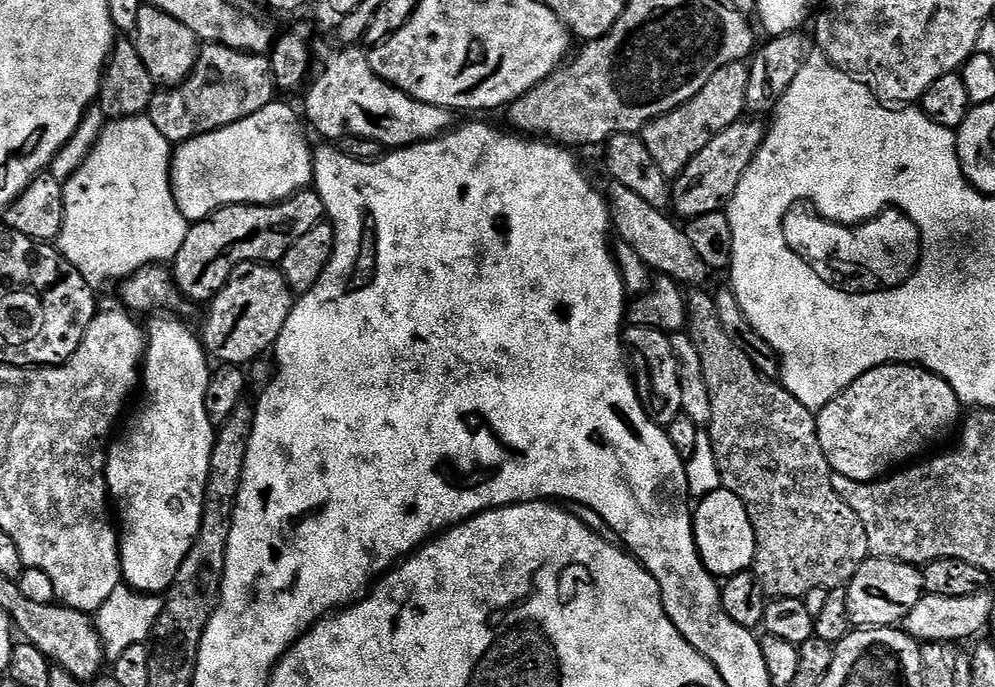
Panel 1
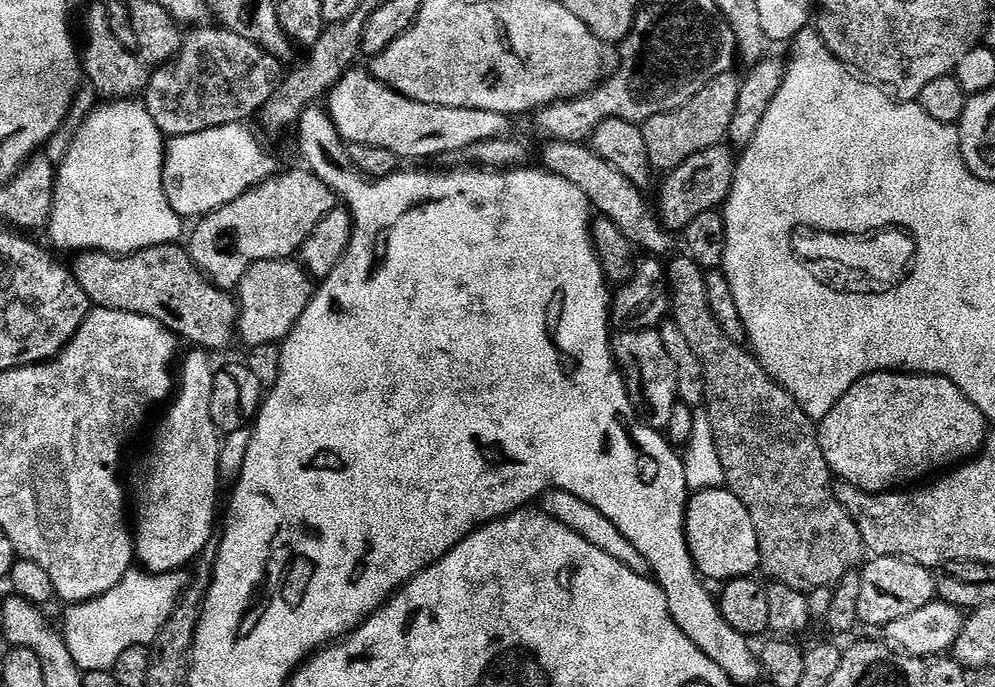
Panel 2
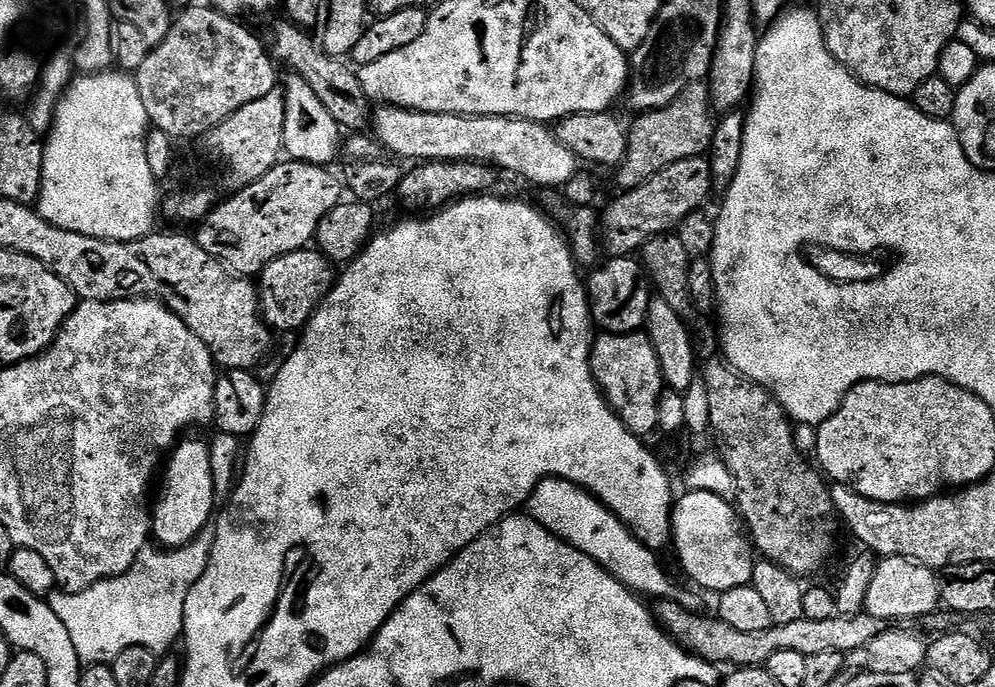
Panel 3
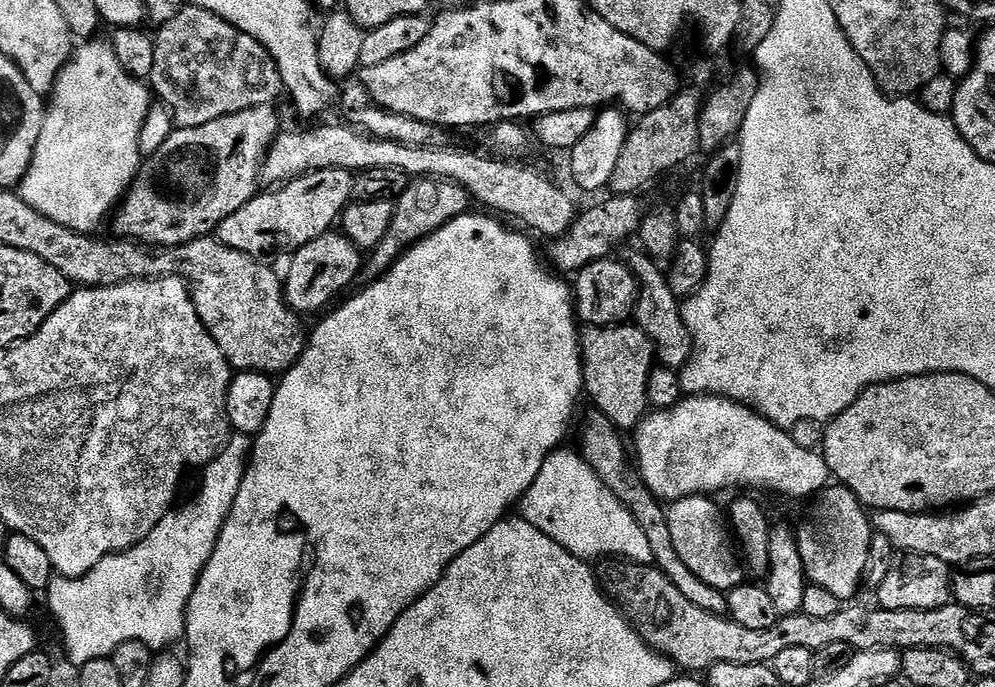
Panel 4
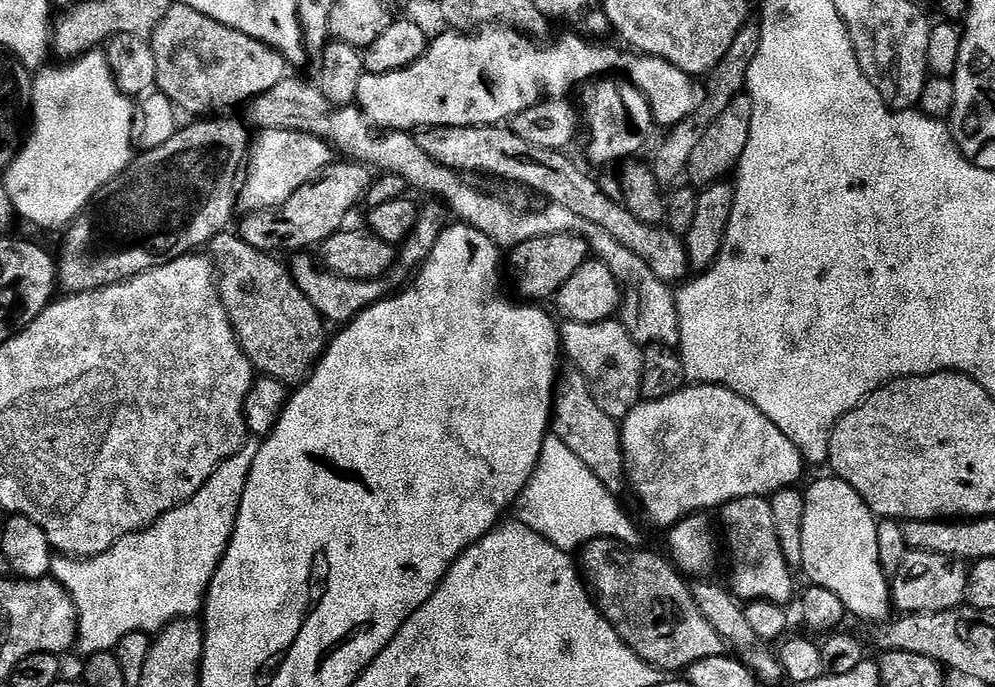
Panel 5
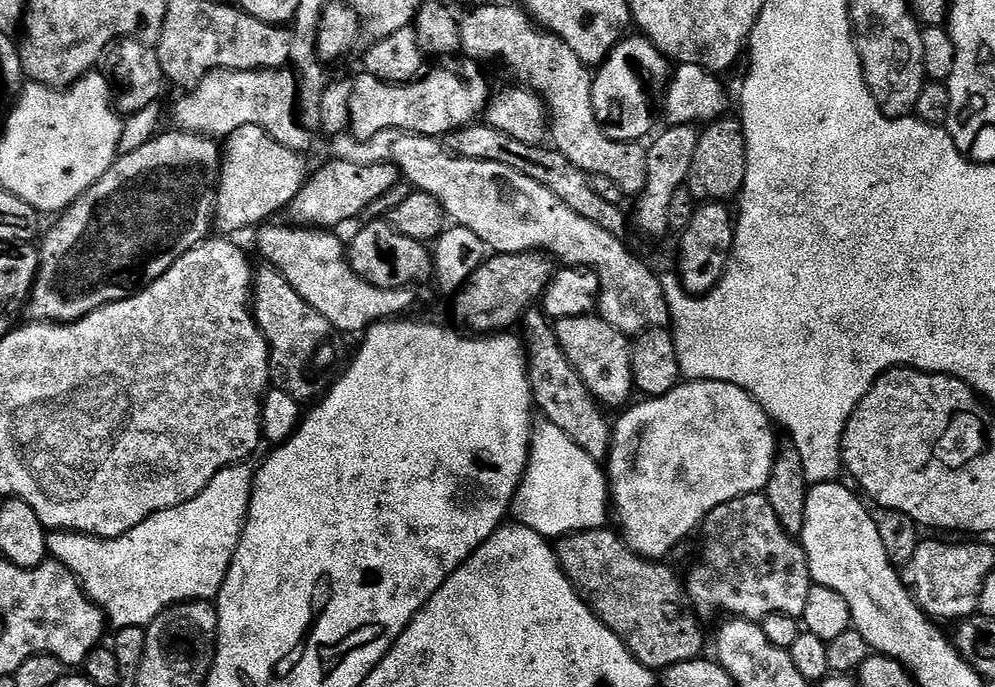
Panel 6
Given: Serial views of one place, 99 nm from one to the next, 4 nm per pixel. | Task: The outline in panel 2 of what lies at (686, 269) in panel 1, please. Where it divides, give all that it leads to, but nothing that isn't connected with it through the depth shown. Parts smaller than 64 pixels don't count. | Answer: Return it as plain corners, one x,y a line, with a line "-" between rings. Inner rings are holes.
553,140
545,143
543,167
549,172
553,172
558,178
566,178
571,187
582,190
585,198
589,200
591,207
597,213
606,218
610,218
610,222
614,222
614,226
621,228
626,234
626,238
637,249
640,248
641,253
647,254
652,258
664,258
673,251
672,240
673,233
669,232
660,222
659,215
655,211
648,209
648,204
644,201
645,193
634,182
630,182
630,178
626,178
626,174
618,174
618,170
614,166
610,166
610,162
606,162
602,158
598,158
598,154
592,151
587,143
575,144
574,142
558,142

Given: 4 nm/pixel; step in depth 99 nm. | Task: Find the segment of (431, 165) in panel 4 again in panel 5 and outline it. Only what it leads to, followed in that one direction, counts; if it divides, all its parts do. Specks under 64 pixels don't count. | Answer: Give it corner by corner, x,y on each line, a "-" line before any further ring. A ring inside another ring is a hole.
273,128
257,131
254,139
251,141
250,151
246,157
248,177
245,180
243,177
242,183
238,188
239,211
247,214
250,212
261,212
267,208
281,208
286,202
286,198
290,198
290,194
294,194
294,190
306,186
306,182
316,179
320,173
326,171
333,163
334,149
324,140
314,138
310,134
302,134
294,130
274,130

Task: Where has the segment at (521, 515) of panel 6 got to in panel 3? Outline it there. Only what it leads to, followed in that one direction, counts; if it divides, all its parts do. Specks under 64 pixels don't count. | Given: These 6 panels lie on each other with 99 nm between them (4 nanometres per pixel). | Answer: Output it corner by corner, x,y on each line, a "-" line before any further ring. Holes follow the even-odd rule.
550,476
534,490
526,505
527,515
537,520
570,546
594,558
612,576
645,597
672,598
677,594
655,551
647,548
631,528
627,528
599,498
587,489
561,476

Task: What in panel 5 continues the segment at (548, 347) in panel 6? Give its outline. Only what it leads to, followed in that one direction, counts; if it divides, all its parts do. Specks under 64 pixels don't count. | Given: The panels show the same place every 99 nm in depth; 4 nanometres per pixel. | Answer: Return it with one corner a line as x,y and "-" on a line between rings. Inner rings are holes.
571,366
561,367
556,377
556,391
552,401
551,435
558,437
574,453
606,490
614,494
629,487
624,461
624,443
622,428
617,420
610,418
598,402
594,402
594,394
580,371

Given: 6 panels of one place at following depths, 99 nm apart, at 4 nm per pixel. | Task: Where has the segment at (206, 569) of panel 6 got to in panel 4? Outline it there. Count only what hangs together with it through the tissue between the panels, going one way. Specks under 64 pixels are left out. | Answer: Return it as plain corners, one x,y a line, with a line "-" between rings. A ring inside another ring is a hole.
241,432
229,435
224,449
209,464
204,465
204,481
201,482
200,493
193,498
192,505
181,512
167,512
142,543
127,548
124,552
102,558
102,562
98,562
98,566
94,566
94,570
84,576
53,575
46,589
48,608
60,627
64,652
73,666
111,657
112,652
122,646
122,642
137,640
146,642
154,650
168,650
175,640
185,639
188,603
206,562
210,562
210,554
214,554
218,534
222,534
222,526
234,506
234,498
238,498
238,486
242,486
242,478
248,469
248,458
252,454
253,443
253,437

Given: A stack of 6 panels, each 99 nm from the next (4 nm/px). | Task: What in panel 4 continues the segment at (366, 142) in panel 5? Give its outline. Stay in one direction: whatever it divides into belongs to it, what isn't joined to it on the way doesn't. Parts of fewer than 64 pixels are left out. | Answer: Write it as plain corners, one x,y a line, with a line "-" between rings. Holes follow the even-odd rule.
635,251
626,256
629,270
636,275
636,280
640,283
634,323
652,339
652,347
658,353
659,363
663,367
683,369
684,363
688,361
692,353
693,343
690,330
686,330
681,301
674,294
672,287
668,285
665,269
657,261
652,260
647,252

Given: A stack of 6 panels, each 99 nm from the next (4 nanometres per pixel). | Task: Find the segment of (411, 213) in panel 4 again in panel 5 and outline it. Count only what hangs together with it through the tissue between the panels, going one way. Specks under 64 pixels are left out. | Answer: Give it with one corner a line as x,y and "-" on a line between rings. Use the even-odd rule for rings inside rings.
428,203
432,204
419,209
416,223
412,225
412,232
406,243
399,249
392,271
383,279
347,280
325,270
313,257
312,261
308,254
296,254
291,257
290,271
298,290
302,290
302,294
306,294
306,298
310,298
310,302
320,311
320,315
324,317
325,321
332,323
333,320
336,326
343,326
349,320
353,320
359,312
366,311
379,300
385,300
387,296
391,296
397,290
407,288
411,284
412,277
419,272
426,258
430,256
430,250
434,250
434,246
440,242
440,237
445,235
450,224
450,213
443,203

